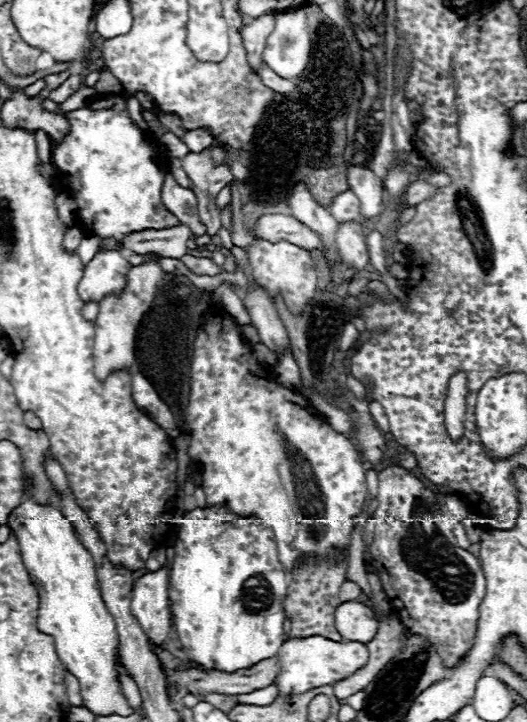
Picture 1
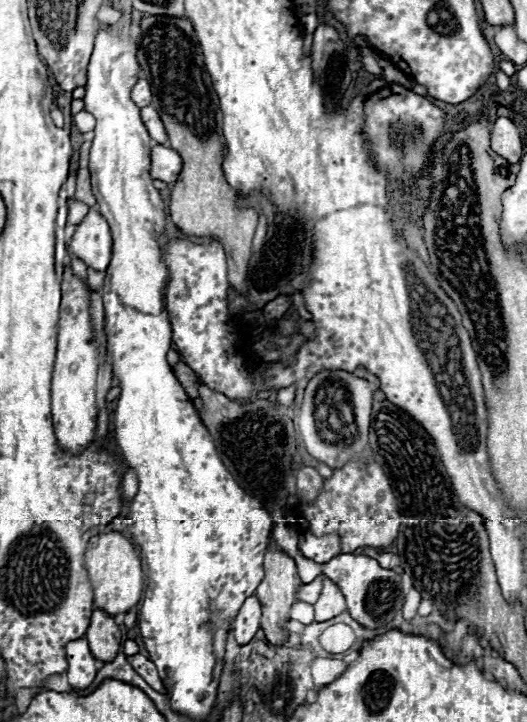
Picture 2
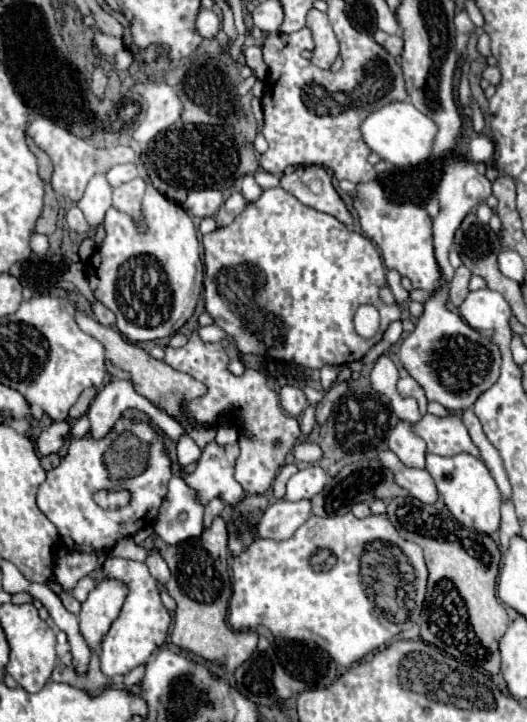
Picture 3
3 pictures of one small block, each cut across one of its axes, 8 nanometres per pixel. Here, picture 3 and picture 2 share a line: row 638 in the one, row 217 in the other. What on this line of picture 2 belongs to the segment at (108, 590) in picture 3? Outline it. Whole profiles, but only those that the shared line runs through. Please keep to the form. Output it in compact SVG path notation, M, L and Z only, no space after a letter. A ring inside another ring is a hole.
M92 208L86 214L86 218L76 226L68 252L80 258L88 268L104 272L110 262L110 250L112 250L110 228L98 214L98 210Z

